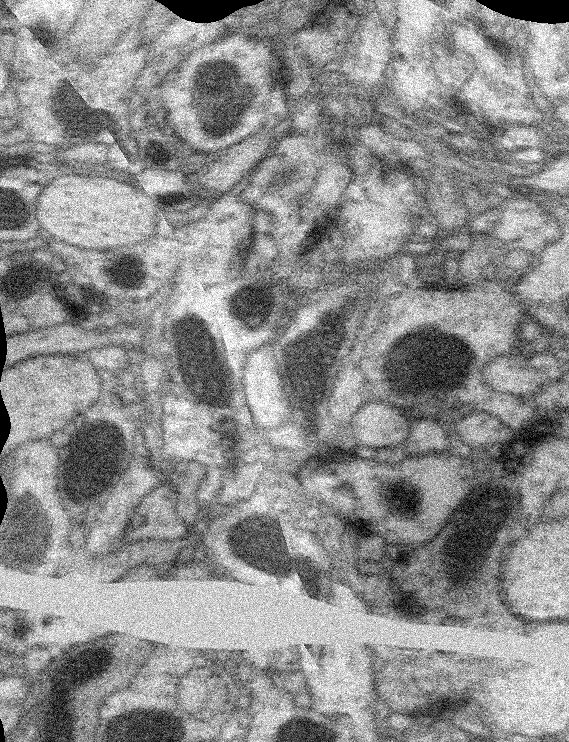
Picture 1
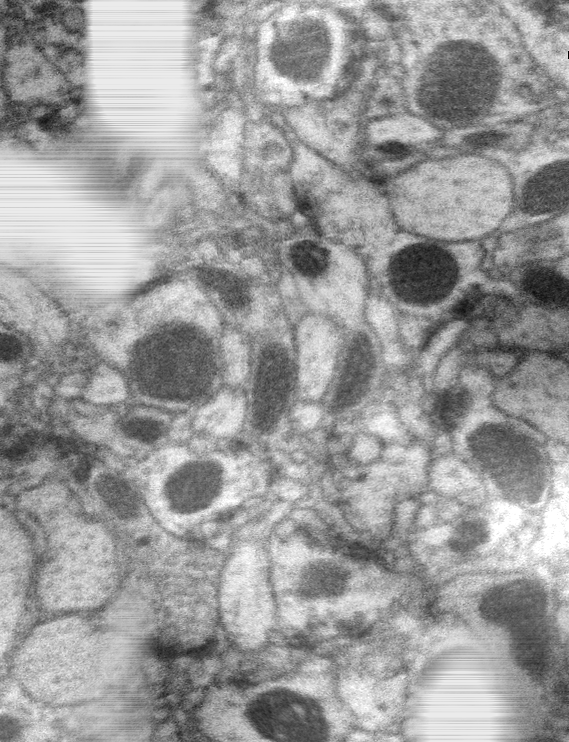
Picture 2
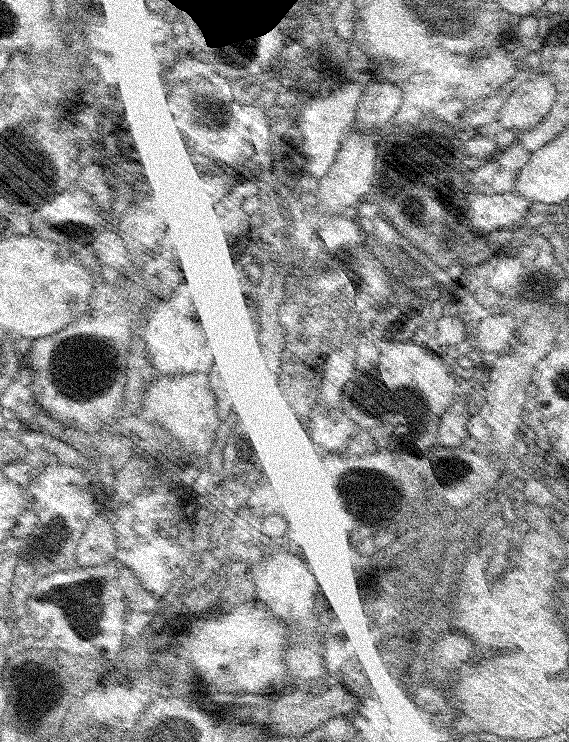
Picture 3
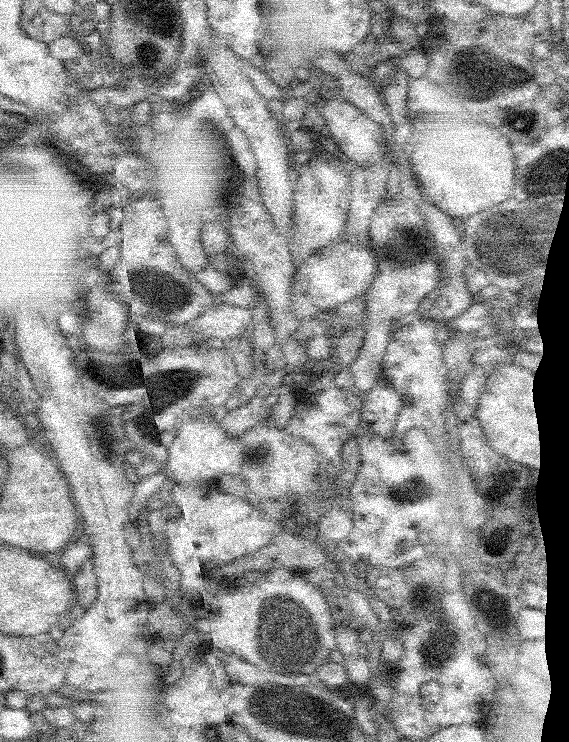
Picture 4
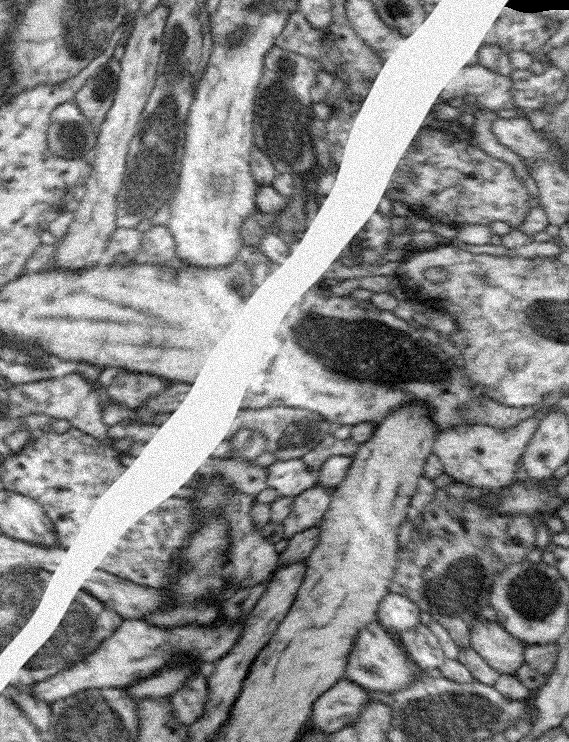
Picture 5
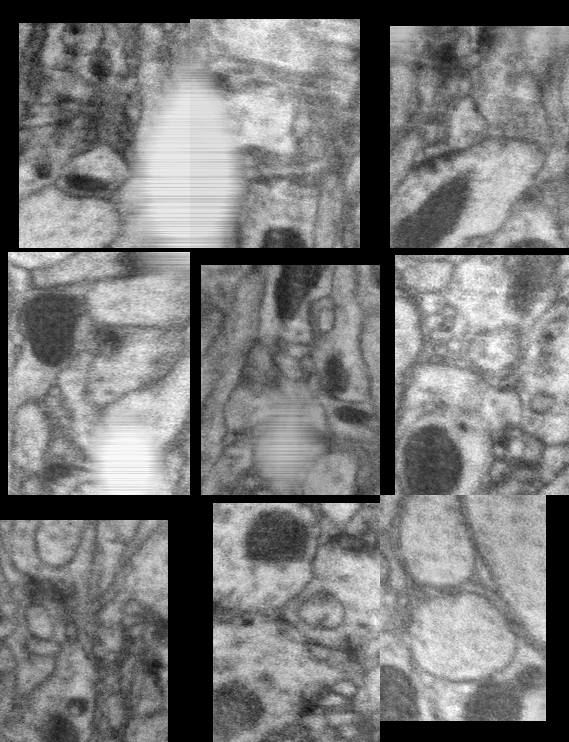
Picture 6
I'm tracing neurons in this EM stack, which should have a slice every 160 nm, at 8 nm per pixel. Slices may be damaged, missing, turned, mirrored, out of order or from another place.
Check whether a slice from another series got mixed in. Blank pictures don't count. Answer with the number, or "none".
5

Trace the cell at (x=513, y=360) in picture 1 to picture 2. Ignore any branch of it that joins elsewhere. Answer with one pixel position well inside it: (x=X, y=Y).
(x=108, y=386)

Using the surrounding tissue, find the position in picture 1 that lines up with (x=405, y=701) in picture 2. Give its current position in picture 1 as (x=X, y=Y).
(x=197, y=741)

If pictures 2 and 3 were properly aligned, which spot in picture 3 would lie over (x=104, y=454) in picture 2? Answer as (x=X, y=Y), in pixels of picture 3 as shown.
(x=484, y=502)

